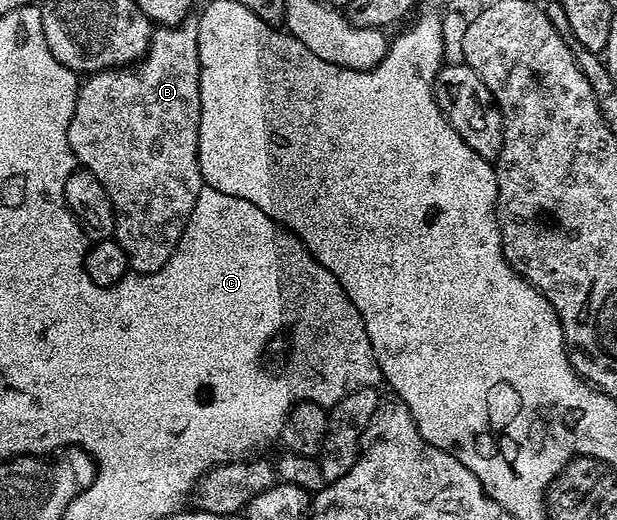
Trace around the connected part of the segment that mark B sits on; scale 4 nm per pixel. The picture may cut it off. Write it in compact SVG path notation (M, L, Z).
M186 18L179 24L172 26L157 26L152 29L149 37L149 49L145 52L145 57L135 64L124 68L109 68L106 72L95 72L84 77L83 83L77 89L77 101L75 110L71 114L71 122L67 130L67 138L71 142L76 163L80 167L91 170L95 178L107 190L111 198L111 206L115 214L115 230L113 236L117 245L123 250L123 254L129 259L130 269L134 273L154 272L159 270L167 262L167 258L173 253L173 248L179 242L179 238L185 229L185 217L195 210L195 198L199 198L199 190L203 187L201 171L199 170L199 34L197 33L196 19Z

